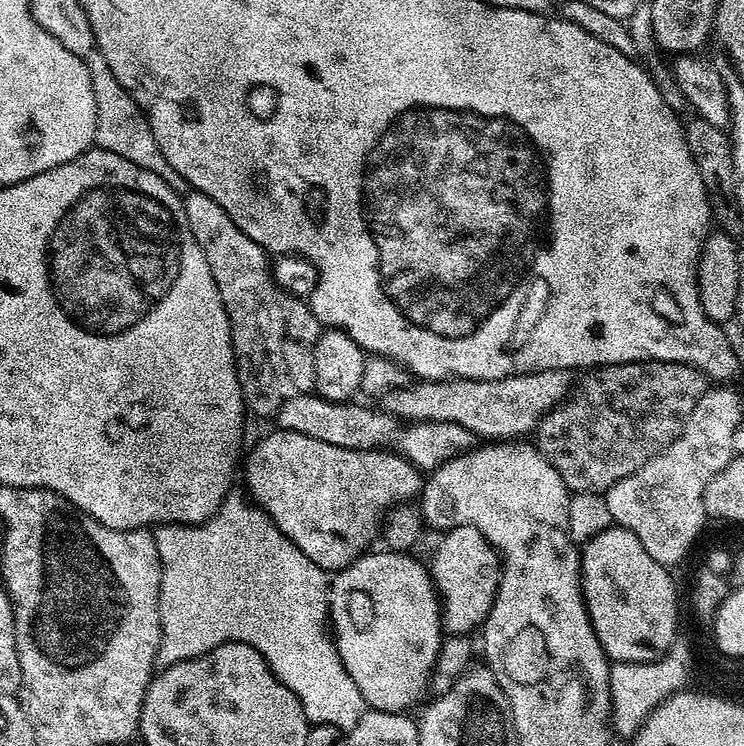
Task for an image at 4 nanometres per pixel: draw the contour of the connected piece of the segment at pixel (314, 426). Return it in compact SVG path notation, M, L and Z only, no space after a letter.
M292 394L281 399L280 408L274 417L275 427L281 432L297 432L306 434L310 438L318 438L318 442L330 442L330 446L342 446L343 448L356 448L360 452L375 449L383 440L391 441L399 433L402 424L391 412L384 411L383 407L366 408L357 402L337 402L324 400L318 394Z

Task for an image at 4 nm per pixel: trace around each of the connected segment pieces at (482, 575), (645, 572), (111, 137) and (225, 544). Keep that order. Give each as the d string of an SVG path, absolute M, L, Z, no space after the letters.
M474 526L445 531L432 552L432 583L442 601L442 628L448 636L467 636L483 625L500 585L499 552Z
M613 524L583 543L580 579L584 604L609 661L648 663L667 652L677 639L678 596L668 572L647 553L638 536L621 525Z
M93 50L86 58L88 69L90 70L90 82L94 86L94 102L96 103L96 143L95 147L110 154L118 154L126 158L126 162L134 162L136 168L150 170L150 174L158 174L166 186L170 186L175 192L183 193L186 185L184 179L166 162L166 157L162 150L158 150L158 142L154 142L154 134L150 130L148 120L144 117L144 111L137 106L134 98L114 78L110 66L106 63L106 58L102 54Z
M235 494L225 496L223 504L220 505L220 511L202 524L165 524L155 529L158 554L161 564L164 565L160 583L160 649L156 655L156 664L161 669L170 668L184 660L198 658L223 644L230 642L249 644L254 646L254 650L263 654L264 660L270 666L273 674L292 691L298 698L298 702L302 702L302 710L306 714L309 725L329 724L338 730L350 730L364 717L366 705L358 686L354 686L354 678L350 678L350 674L346 674L340 656L336 652L335 643L330 639L330 632L326 627L330 620L328 615L329 573L314 562L310 562L310 558L306 558L306 554L302 554L302 550L298 550L298 546L294 546L290 542L290 538L286 538L278 530L278 526L274 526L272 519L262 509L249 502L243 495L241 496L235 496Z

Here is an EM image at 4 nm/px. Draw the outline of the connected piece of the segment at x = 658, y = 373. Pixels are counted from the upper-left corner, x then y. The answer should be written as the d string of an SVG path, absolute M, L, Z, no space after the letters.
M635 360L625 364L606 364L581 376L584 377L581 380L579 377L578 383L569 391L568 395L540 419L534 433L535 447L539 448L540 453L548 459L550 466L554 466L554 470L558 470L558 474L568 488L569 493L599 492L603 494L607 492L610 486L614 486L614 482L618 482L630 475L634 470L638 470L651 456L656 456L679 436L684 424L688 421L688 415L694 410L697 398L706 391L704 373L699 372L697 368L689 364L679 364L678 362L668 362L666 360Z

